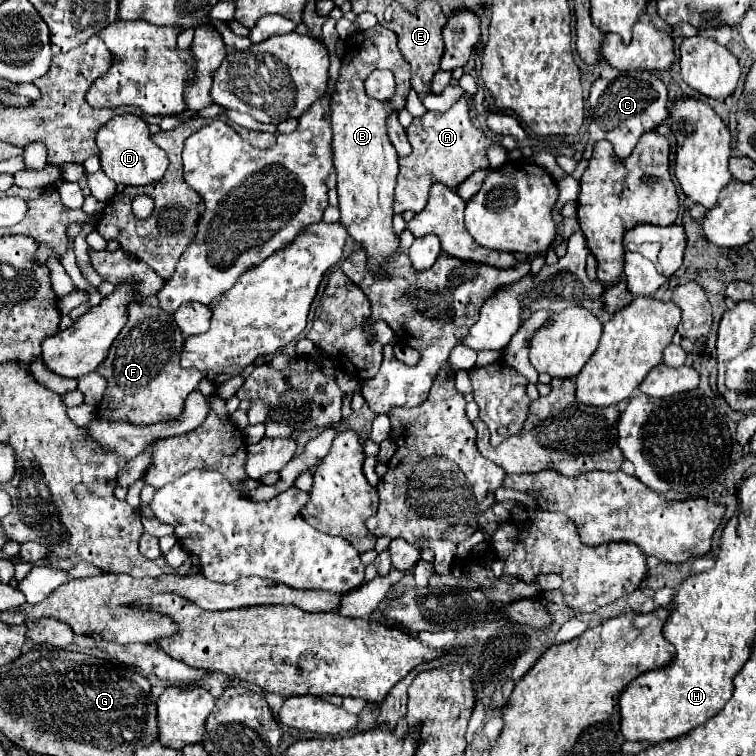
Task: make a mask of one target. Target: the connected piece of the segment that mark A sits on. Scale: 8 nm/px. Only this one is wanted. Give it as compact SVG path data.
M464 97L446 113L428 111L424 117L416 117L412 125L406 127L406 135L412 145L412 153L408 157L400 157L394 213L404 213L408 209L420 213L426 207L428 191L434 183L444 183L446 187L456 189L474 171L490 169L486 151L492 141L472 123L468 115L468 101Z

